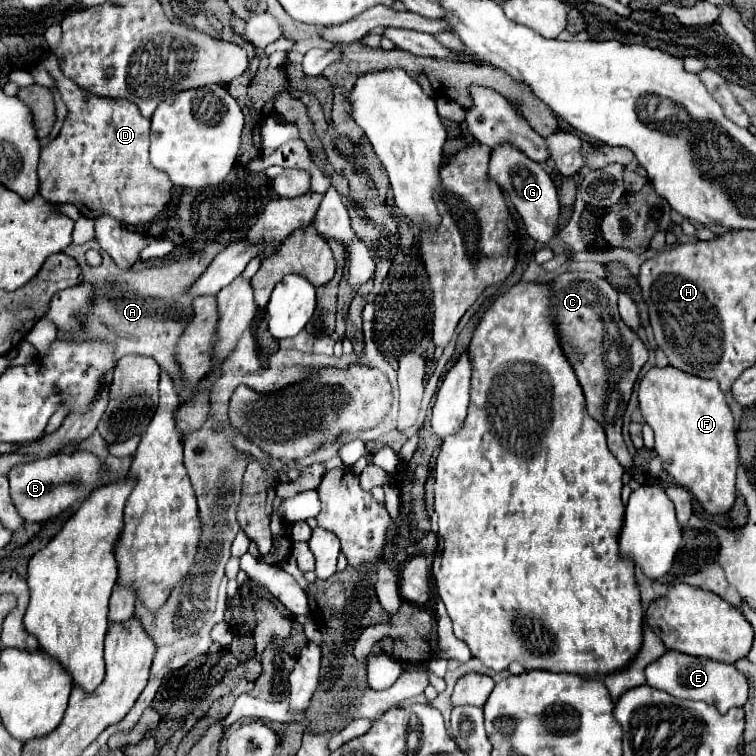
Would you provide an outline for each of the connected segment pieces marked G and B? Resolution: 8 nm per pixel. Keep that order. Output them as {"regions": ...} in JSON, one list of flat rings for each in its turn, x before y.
{"regions":[[[504,142,504,146,496,146,490,150,490,164,488,164,488,178,500,186,504,194,510,196,514,208,524,220,528,234,538,242,548,242,558,232,558,216,560,204,556,194,556,184,552,182,550,174,534,160,530,160,518,146,512,142]],[[88,452,56,454,52,458,36,460,32,464,14,466,8,474,12,504,26,522,48,520,64,512,66,508,74,506,76,500,88,498,88,492,92,492,98,486,100,466,102,462,94,454,88,454]]]}

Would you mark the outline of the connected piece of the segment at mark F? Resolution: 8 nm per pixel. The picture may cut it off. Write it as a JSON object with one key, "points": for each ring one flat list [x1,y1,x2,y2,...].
{"points":[[674,366,652,368,640,380,638,400,646,424,654,430,654,450,664,470,692,492,708,514,726,514,736,500,738,446,734,418,718,382,684,374]]}

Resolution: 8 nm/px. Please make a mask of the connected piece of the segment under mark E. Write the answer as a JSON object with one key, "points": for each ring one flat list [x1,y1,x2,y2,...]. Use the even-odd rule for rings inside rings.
{"points":[[664,652,656,662,646,668,646,678,652,688,664,690,676,698,708,702,720,712,726,712,732,706,744,706,748,698,748,678,738,672,734,664,724,664,710,658,698,658,680,652]]}

